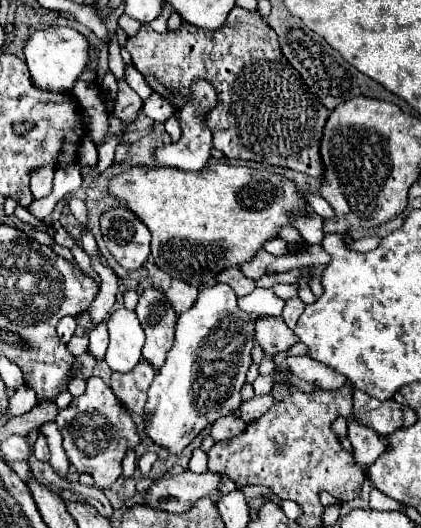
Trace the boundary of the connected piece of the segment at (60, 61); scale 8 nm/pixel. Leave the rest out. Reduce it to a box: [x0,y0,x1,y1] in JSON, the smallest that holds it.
[23,26,89,92]

